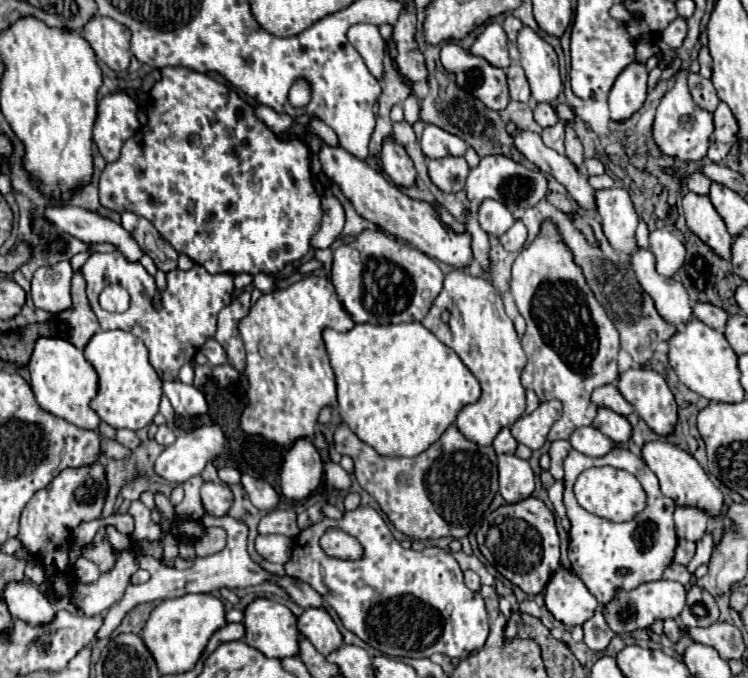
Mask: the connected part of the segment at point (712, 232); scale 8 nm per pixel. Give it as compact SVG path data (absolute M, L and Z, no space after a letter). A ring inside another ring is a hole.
M686 193L682 207L684 207L688 229L694 235L698 235L718 257L730 261L732 237L726 231L722 217L714 211L714 207L710 207L710 199L702 195Z

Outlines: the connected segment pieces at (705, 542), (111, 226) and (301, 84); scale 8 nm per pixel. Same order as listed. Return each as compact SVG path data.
M704 535L696 545L698 545L696 555L694 555L694 559L686 565L686 569L688 569L690 573L694 573L694 571L696 571L696 567L700 567L700 565L708 563L708 559L710 559L710 555L712 555L712 547L714 547L714 543L712 543L712 537L710 537L710 535Z
M46 207L46 219L58 227L58 231L78 237L86 243L114 243L130 261L138 261L142 251L134 237L112 219L82 207Z
M306 79L294 81L294 85L290 87L290 93L288 93L288 99L290 99L292 107L306 107L308 99L310 99L310 83Z

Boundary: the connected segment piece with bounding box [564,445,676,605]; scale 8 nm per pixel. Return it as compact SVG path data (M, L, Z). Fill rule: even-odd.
M614 445L614 449L604 455L604 457L588 457L582 455L574 449L570 449L568 457L564 459L564 505L568 511L568 519L572 523L570 529L570 549L568 549L568 559L572 563L574 573L584 581L588 591L598 599L598 603L606 605L614 599L616 591L630 591L642 583L656 581L662 577L662 571L672 563L674 559L674 549L676 549L676 531L674 531L674 501L664 497L656 475L648 469L642 457L630 453L628 449L622 449ZM598 465L610 465L614 469L624 469L632 473L644 487L648 495L648 507L642 511L634 521L630 523L610 523L606 519L598 519L596 515L590 515L586 509L578 505L574 499L572 485L578 479L582 471L588 467L598 467ZM618 569L630 569L630 575L618 575Z

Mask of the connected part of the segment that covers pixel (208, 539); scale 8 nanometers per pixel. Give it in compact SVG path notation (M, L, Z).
M222 527L206 529L206 533L194 543L196 557L208 557L212 553L222 551L224 549L224 539L226 539L226 533L224 533Z

